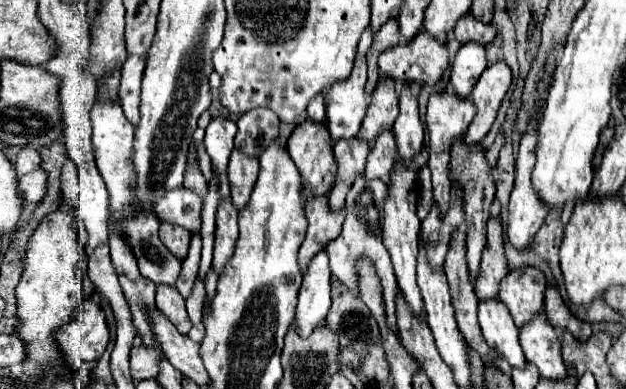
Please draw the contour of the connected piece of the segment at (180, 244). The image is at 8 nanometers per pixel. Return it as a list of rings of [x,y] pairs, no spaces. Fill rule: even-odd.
[[[162,221],[160,223],[160,239],[170,251],[174,251],[180,259],[184,259],[186,253],[188,253],[188,245],[190,245],[192,233],[186,227],[182,227],[182,225],[174,225],[174,223]]]

